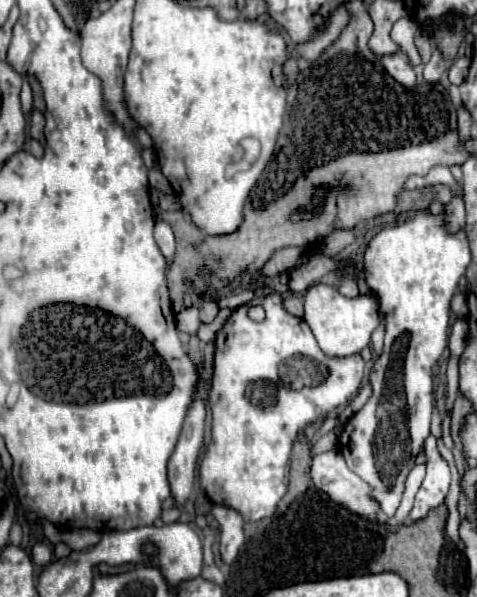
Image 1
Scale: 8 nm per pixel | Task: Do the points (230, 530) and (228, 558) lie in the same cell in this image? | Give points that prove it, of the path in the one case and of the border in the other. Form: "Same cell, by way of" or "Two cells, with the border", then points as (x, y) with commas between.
Same cell, by way of (237, 537)

